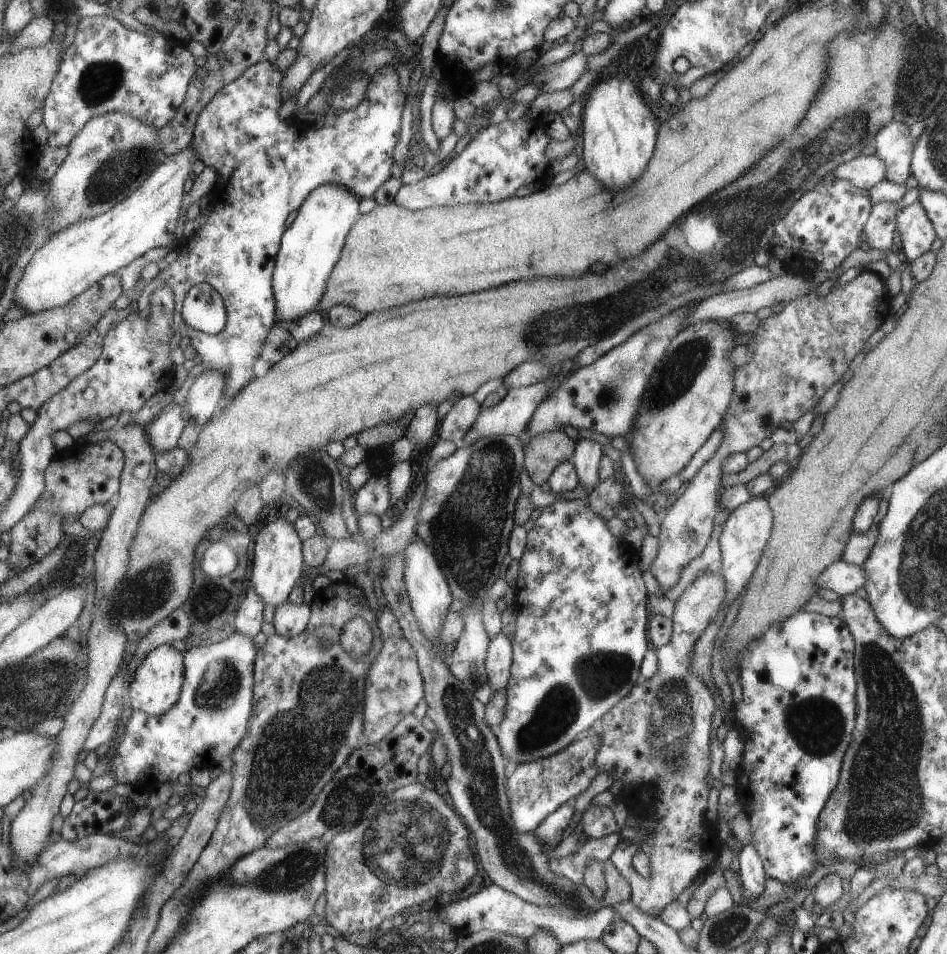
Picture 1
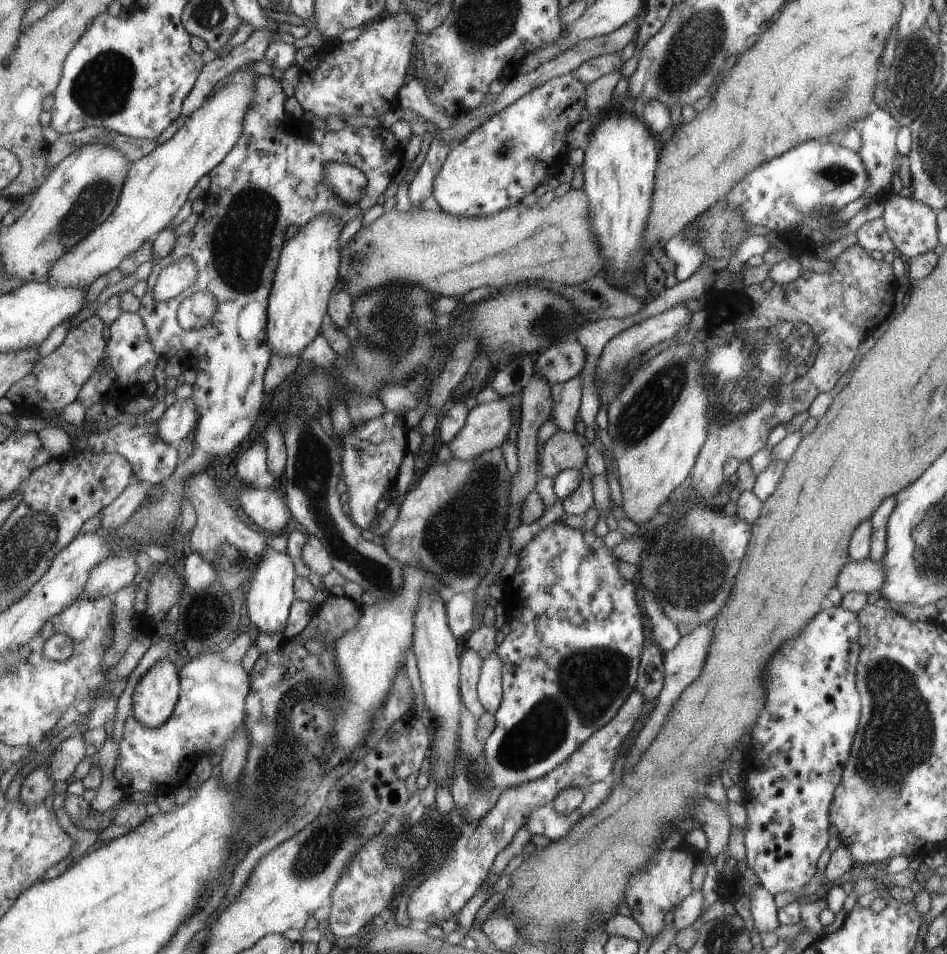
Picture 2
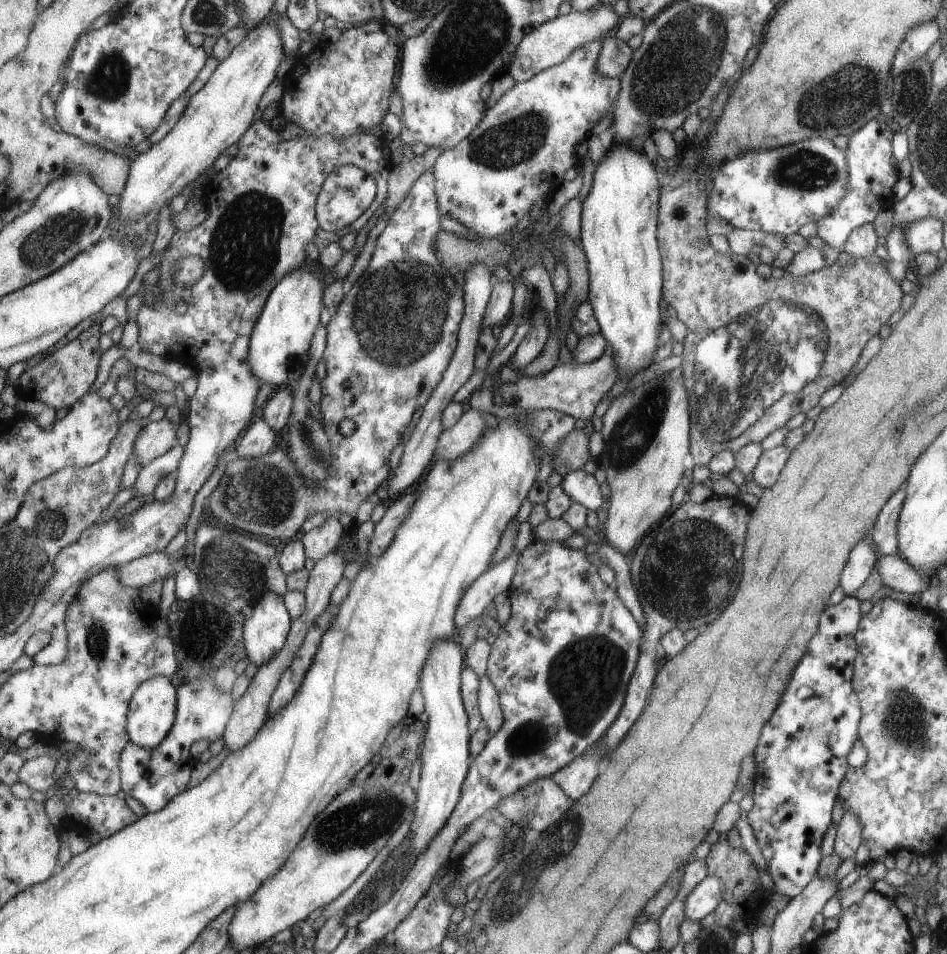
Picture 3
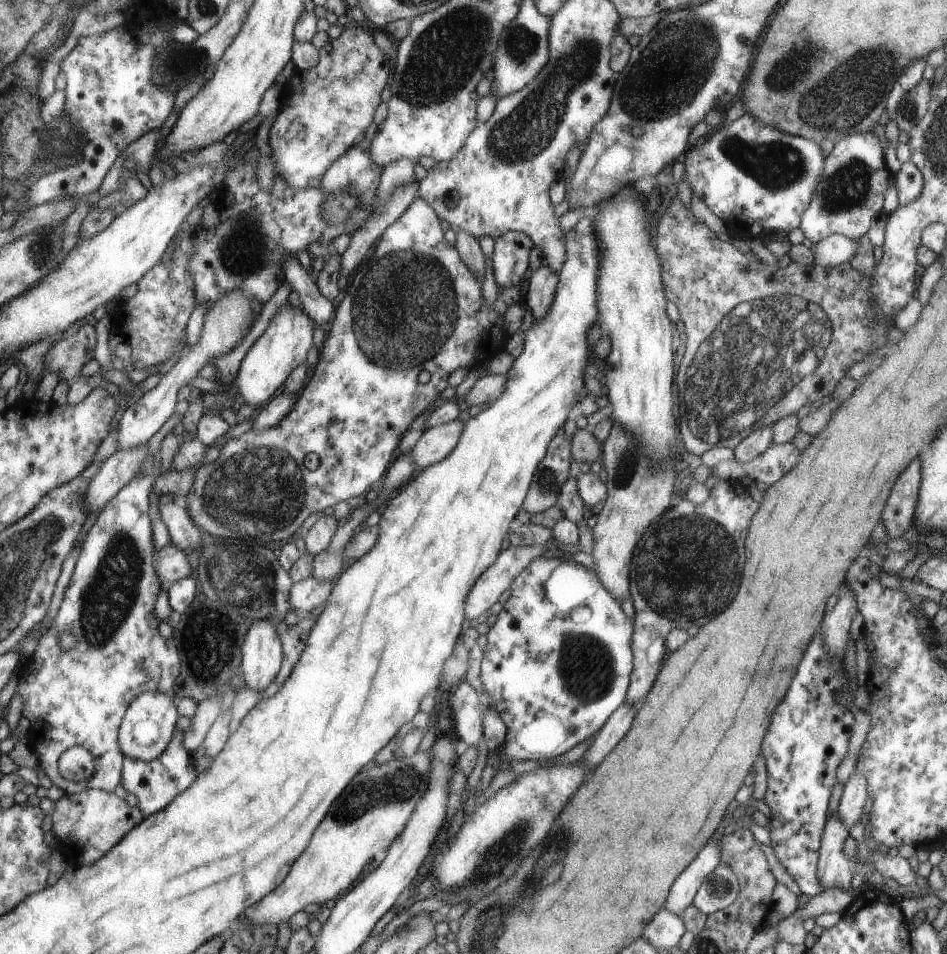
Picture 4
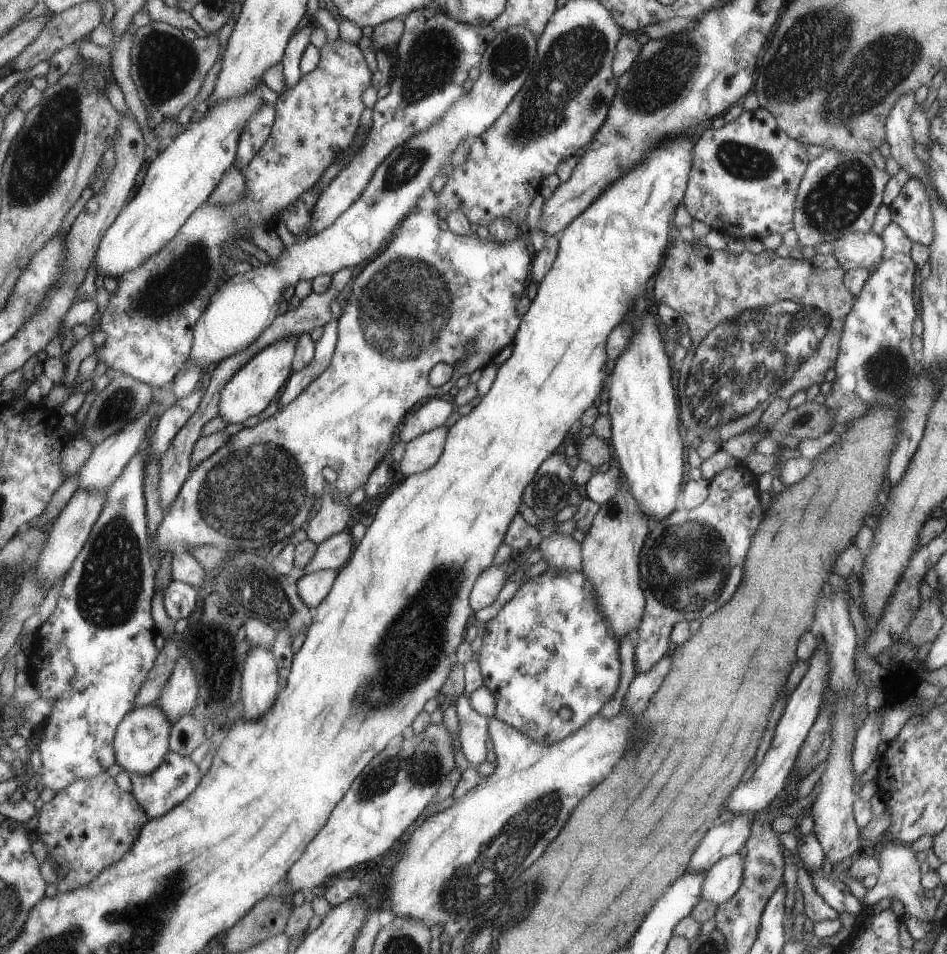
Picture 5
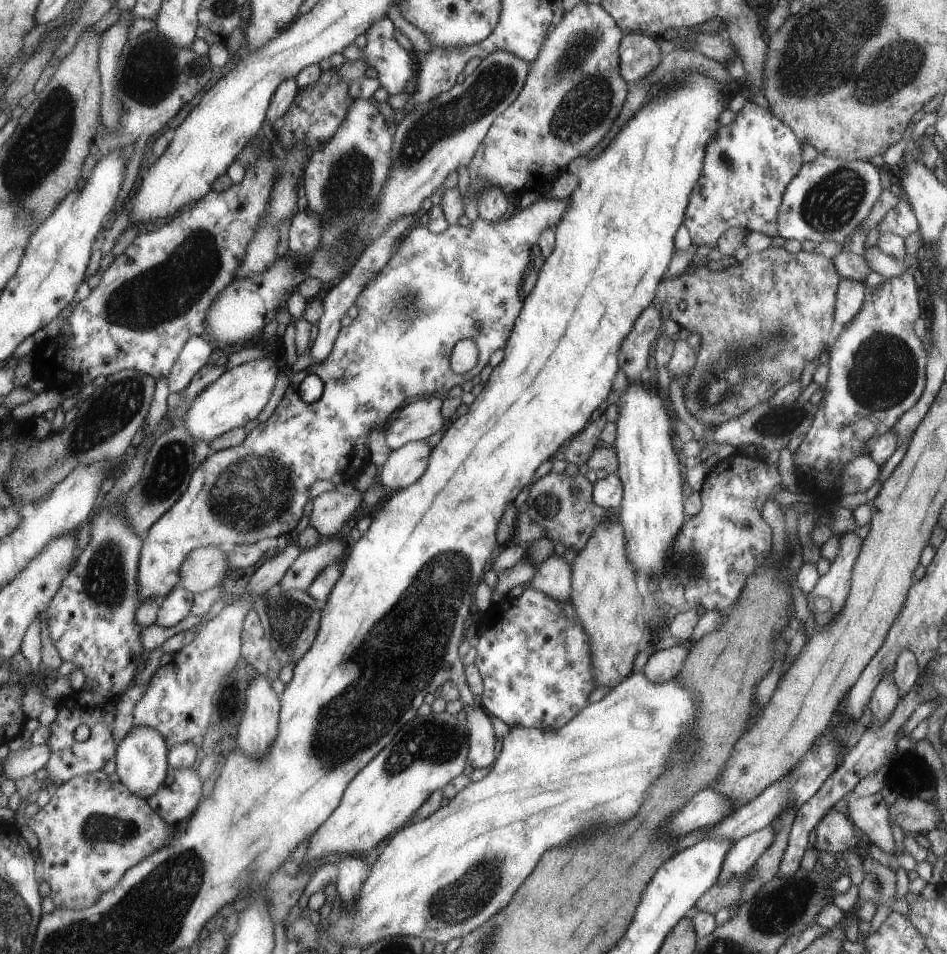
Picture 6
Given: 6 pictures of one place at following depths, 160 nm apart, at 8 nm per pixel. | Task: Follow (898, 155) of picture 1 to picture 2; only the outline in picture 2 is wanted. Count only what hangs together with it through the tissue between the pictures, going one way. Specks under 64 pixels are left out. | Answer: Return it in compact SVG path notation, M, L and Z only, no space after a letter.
M873 107L860 127L861 146L858 153L870 176L870 184L861 197L875 195L885 201L891 194L888 191L879 193L878 190L889 184L895 172L893 160L897 154L895 145L899 123L886 110Z

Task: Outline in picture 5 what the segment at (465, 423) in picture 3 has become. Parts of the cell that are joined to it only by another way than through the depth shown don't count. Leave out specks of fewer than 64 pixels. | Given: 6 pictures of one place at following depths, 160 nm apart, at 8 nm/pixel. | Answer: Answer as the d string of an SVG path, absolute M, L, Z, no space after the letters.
M441 425L407 441L403 458L399 462L401 473L408 477L417 472L423 472L431 464L435 464L435 460L443 450L443 440L447 431L447 426Z

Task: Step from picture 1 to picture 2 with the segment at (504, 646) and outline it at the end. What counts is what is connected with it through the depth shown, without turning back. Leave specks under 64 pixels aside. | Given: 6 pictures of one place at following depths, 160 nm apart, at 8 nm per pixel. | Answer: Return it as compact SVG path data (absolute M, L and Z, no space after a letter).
M491 651L482 659L481 672L478 676L477 693L484 710L494 714L502 699L501 659Z

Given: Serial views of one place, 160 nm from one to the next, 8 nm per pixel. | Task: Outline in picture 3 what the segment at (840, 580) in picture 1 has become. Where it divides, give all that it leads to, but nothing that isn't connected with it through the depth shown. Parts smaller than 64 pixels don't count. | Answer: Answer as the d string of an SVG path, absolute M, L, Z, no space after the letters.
M896 554L880 556L874 562L874 570L880 576L881 586L907 594L920 593L931 584L931 579L923 579L914 567Z

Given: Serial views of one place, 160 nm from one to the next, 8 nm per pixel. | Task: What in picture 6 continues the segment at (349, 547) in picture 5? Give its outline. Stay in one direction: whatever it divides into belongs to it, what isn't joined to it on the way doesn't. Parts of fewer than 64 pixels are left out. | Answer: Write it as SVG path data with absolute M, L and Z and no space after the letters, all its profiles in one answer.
M335 538L322 540L315 548L302 551L279 586L289 590L306 591L315 579L347 552L347 546Z

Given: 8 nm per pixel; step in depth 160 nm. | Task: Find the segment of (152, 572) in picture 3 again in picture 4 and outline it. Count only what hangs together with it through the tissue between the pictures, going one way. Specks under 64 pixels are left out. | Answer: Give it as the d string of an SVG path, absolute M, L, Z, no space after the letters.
M175 544L163 547L154 554L157 576L167 584L187 578L193 574L194 561Z

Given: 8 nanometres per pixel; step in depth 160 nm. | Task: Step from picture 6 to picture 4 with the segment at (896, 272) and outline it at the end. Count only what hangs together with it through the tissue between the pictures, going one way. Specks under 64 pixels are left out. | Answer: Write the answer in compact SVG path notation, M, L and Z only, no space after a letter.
M832 234L813 243L809 250L813 255L812 263L820 267L832 267L847 262L856 249L856 240Z

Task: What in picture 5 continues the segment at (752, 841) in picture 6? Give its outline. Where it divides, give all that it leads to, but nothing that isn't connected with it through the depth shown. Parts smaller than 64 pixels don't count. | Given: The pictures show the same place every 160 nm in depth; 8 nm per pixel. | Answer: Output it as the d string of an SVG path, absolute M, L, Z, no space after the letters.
M738 852L719 859L704 874L698 900L718 905L730 899L739 888L743 863Z

